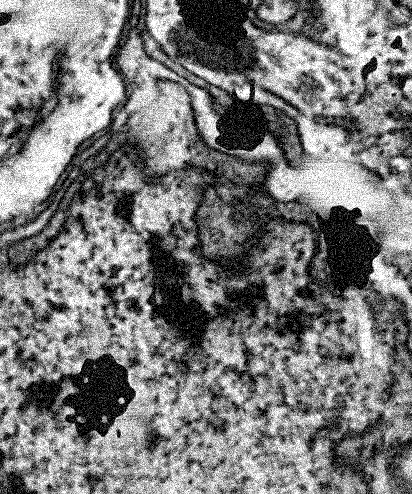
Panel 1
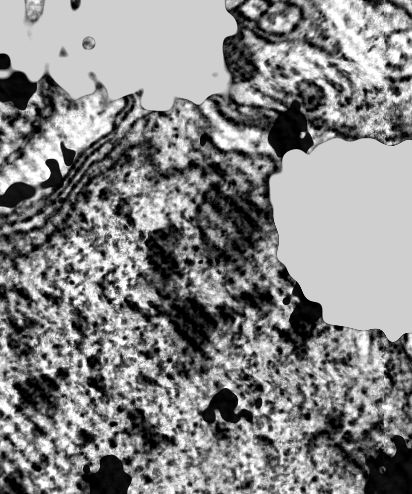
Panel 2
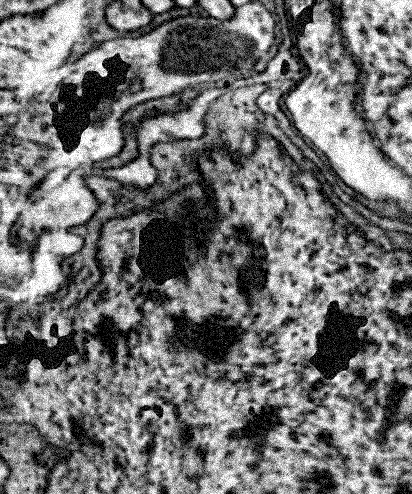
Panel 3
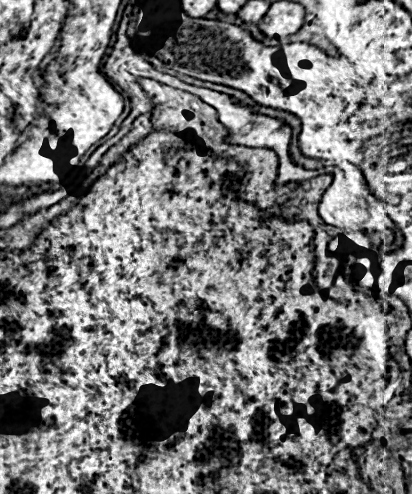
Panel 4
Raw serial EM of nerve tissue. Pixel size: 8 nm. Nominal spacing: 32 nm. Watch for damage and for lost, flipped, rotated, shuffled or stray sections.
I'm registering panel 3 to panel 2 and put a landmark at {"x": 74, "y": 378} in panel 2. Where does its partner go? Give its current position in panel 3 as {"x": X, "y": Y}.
{"x": 344, "y": 379}

